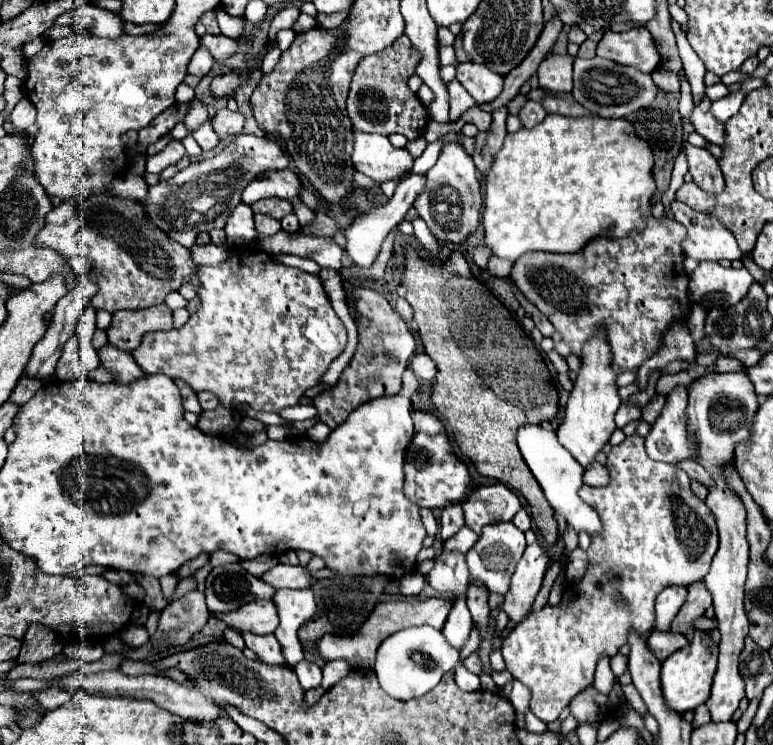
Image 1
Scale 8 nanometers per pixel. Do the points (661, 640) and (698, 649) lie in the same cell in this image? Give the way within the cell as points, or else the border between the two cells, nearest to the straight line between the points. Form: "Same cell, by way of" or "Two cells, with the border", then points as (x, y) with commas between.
Two cells, with the border (661, 662), (664, 662), (672, 653), (687, 647), (690, 637)

